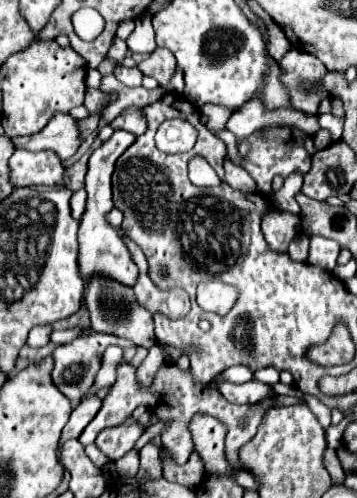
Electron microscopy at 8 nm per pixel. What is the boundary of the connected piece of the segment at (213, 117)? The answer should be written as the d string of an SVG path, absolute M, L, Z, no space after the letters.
M202 106L200 108L200 116L204 116L204 122L206 122L206 128L210 132L214 130L222 130L226 120L230 118L230 110L224 110L220 106Z

